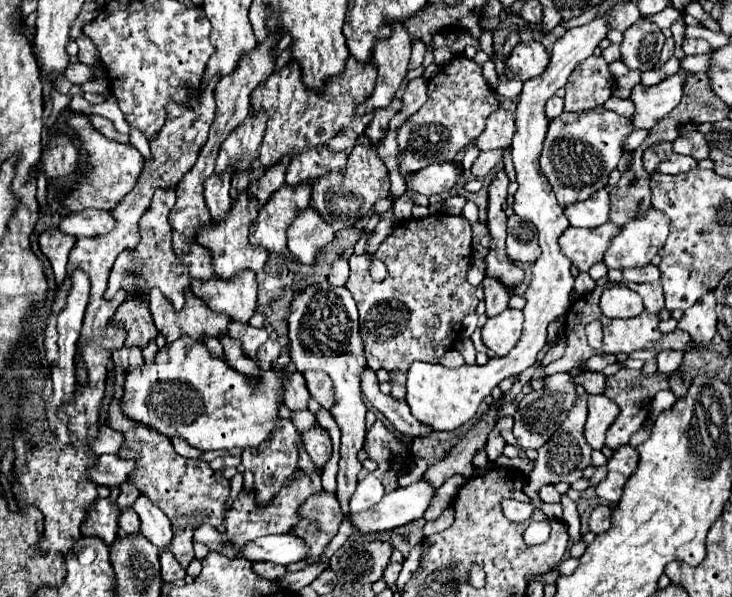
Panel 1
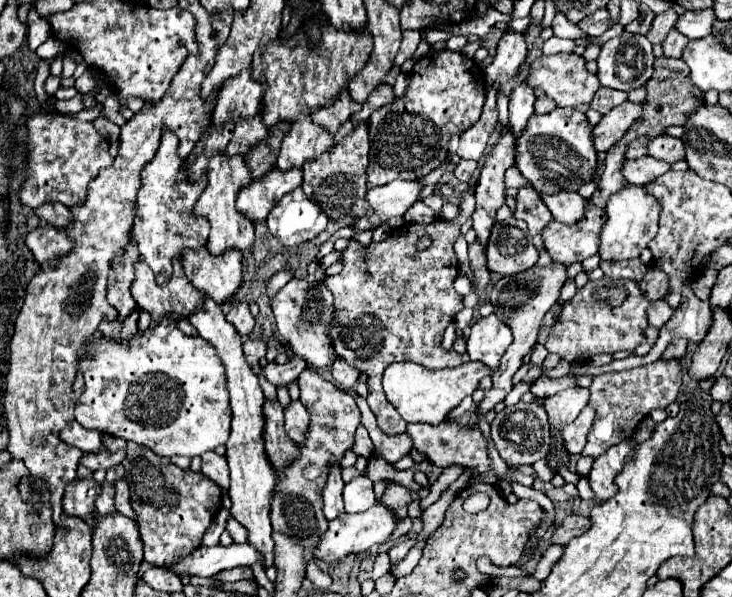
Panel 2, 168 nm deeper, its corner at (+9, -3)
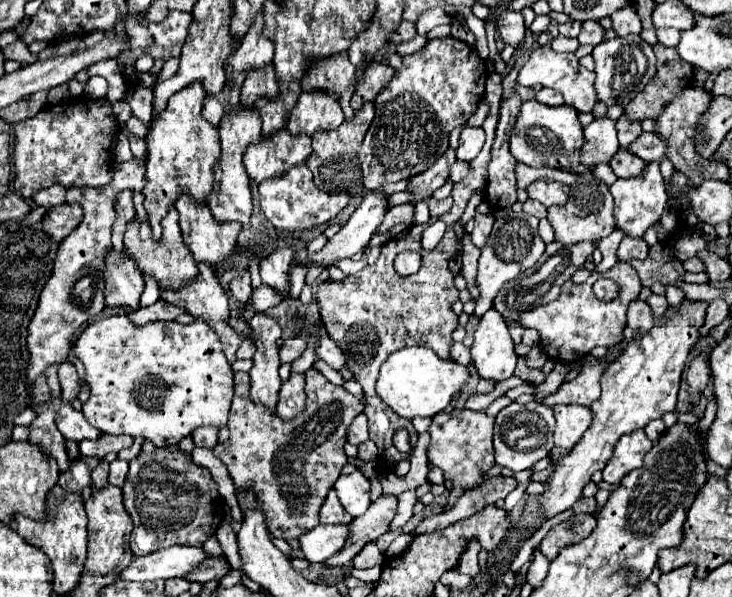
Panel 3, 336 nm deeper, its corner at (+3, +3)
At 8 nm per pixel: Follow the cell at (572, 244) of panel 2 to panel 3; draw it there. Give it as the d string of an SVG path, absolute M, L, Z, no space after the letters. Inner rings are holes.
M576 182L570 186L570 200L566 206L552 206L548 208L548 222L556 232L556 242L568 246L576 242L600 242L608 236L616 222L614 222L614 198L604 182Z

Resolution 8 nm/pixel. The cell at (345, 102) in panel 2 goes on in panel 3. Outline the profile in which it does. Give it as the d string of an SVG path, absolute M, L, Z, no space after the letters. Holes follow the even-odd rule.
M346 54L332 56L326 60L316 60L314 66L308 70L306 78L302 80L302 90L304 92L316 92L316 90L326 90L336 96L342 96L344 90L350 86L358 86L356 78L356 68L348 62Z

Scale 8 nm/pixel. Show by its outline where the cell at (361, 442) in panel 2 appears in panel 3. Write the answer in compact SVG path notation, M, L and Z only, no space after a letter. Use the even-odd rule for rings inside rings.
M358 414L352 422L352 426L348 428L348 442L354 446L360 446L362 442L368 440L368 420L364 418L364 414Z

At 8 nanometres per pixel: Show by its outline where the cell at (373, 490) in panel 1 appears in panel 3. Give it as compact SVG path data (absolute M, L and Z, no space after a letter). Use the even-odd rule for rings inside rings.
M352 472L348 476L340 476L334 484L340 504L354 518L364 514L370 506L370 480L362 472Z

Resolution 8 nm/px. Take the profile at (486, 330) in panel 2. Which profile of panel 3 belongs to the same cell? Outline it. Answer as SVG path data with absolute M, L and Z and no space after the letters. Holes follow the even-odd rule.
M492 308L478 322L472 344L472 362L480 378L506 380L514 374L518 354L504 318Z

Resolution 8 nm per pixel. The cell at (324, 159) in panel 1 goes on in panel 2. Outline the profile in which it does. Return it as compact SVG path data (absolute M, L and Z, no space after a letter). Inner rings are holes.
M300 116L292 122L290 132L282 140L276 166L280 170L290 170L294 166L300 168L308 158L320 156L330 146L334 146L334 136L314 124L310 116Z

